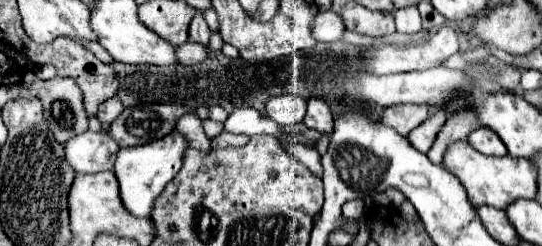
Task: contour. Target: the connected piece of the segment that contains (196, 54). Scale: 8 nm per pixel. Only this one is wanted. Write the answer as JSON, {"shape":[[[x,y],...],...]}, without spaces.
{"shape":[[[184,43],[178,45],[178,63],[182,65],[194,65],[194,63],[202,63],[208,57],[208,47],[200,45],[200,43]]]}

